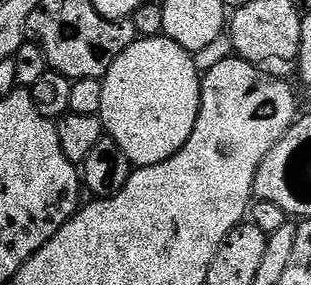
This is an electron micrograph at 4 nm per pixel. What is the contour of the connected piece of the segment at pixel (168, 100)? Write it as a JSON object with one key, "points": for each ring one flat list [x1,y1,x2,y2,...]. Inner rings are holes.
{"points":[[166,37,140,38,131,42,114,60,114,64,108,69,108,75,102,79,102,108,99,117,104,122,104,132,111,138,118,148,129,160,133,167,157,166,170,156,174,156,190,140,190,132,194,132,194,124,200,115,200,87,202,85,201,71,196,68,196,59,183,50,178,44,174,44]]}

